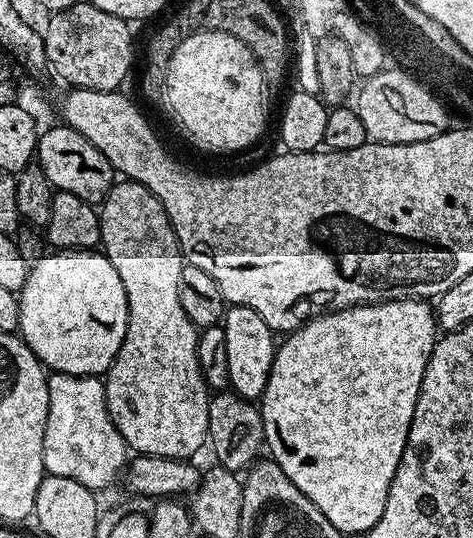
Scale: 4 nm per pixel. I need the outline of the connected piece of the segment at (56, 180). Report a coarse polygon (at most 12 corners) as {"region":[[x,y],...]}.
{"region":[[69,125],[43,130],[34,157],[53,190],[100,203],[114,170]]}

